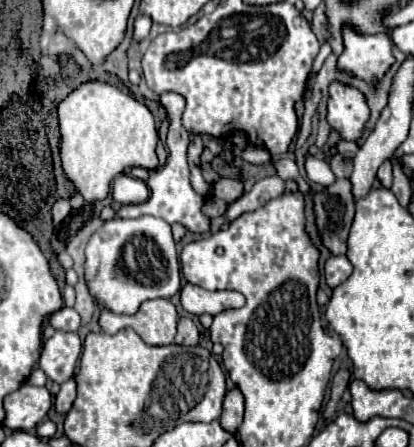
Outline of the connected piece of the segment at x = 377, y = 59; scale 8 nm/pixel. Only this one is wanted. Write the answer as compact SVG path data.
M343 24L341 36L345 50L337 60L337 68L365 80L371 88L377 88L385 72L395 64L389 38L361 34L351 24Z

